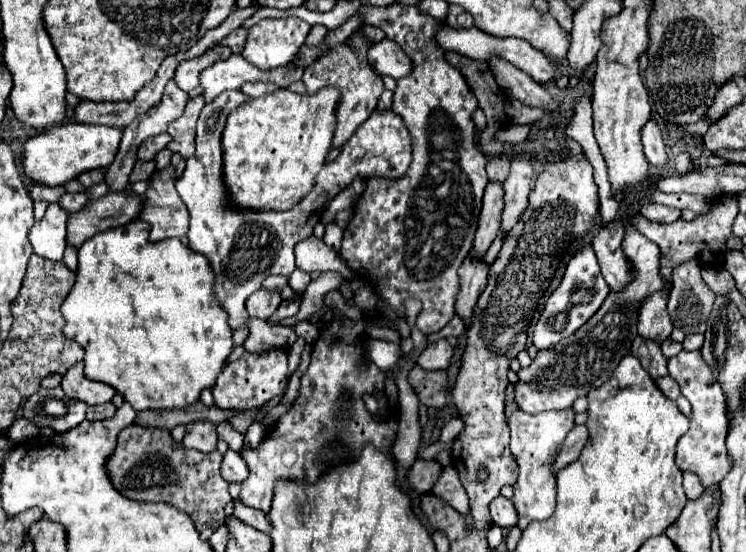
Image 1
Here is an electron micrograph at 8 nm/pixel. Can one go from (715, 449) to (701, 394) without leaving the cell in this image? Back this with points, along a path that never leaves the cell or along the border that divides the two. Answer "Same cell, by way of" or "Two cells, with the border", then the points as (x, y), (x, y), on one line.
Same cell, by way of (707, 422)

